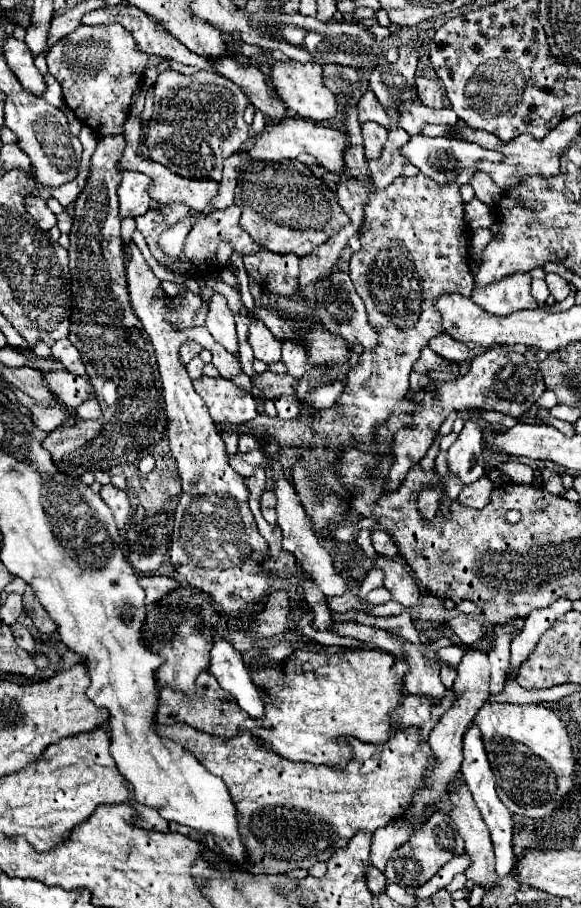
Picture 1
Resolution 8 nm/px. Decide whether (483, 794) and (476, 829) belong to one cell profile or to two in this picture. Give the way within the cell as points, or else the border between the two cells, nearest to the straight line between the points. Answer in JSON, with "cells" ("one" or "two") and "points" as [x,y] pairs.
{"cells":"two","points":[[463,783],[467,784],[481,817],[490,831],[496,857],[496,878],[498,880]]}

